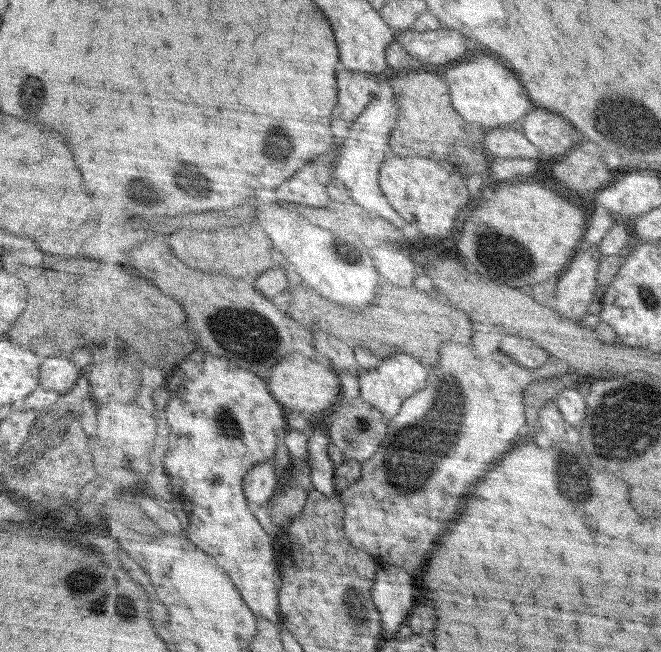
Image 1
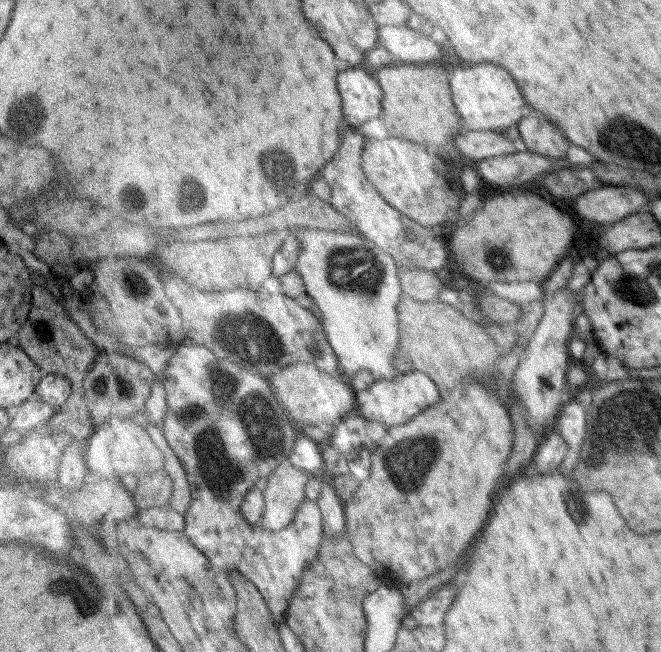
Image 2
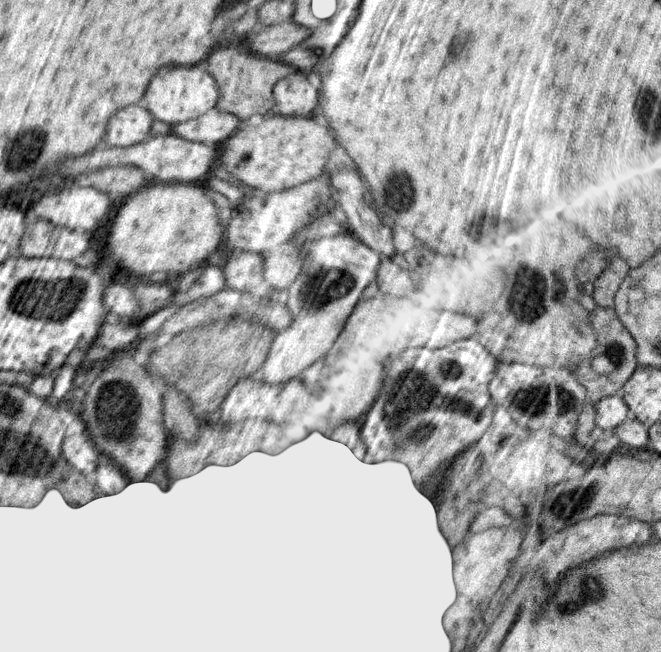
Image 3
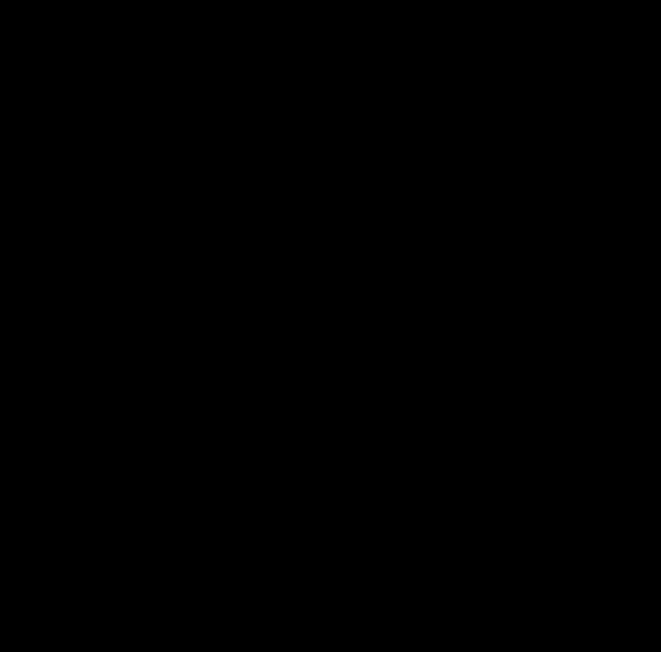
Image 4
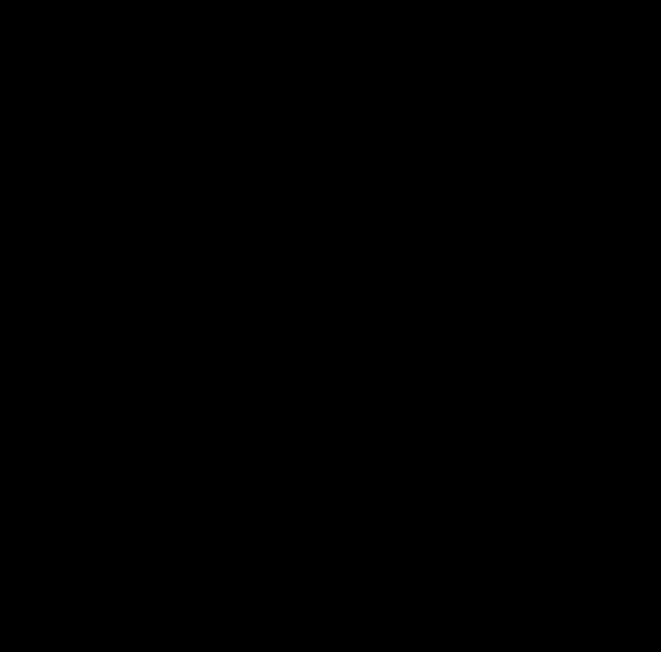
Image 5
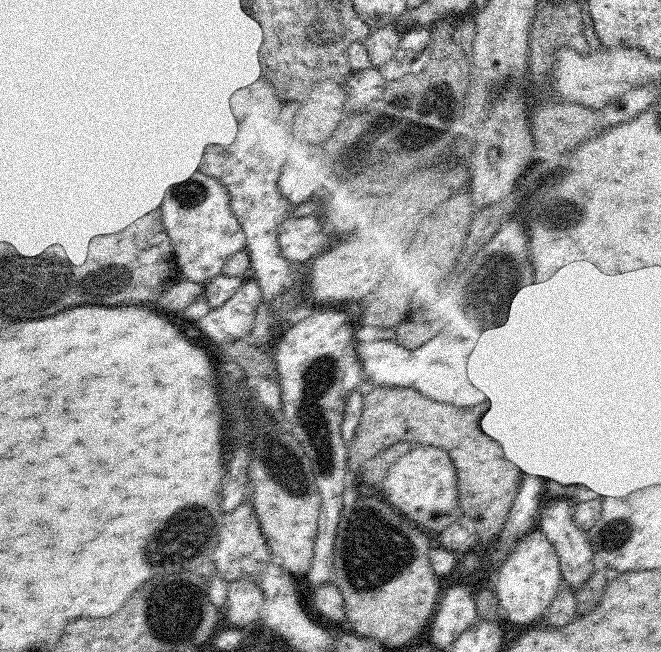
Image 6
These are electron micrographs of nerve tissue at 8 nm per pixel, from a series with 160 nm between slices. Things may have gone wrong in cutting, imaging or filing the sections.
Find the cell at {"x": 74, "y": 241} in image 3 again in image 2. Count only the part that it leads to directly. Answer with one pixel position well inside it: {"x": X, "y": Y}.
{"x": 641, "y": 231}

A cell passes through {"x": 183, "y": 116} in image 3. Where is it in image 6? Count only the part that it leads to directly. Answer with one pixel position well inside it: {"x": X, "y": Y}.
{"x": 527, "y": 583}

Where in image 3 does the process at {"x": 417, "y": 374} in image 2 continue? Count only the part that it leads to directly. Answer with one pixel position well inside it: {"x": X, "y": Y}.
{"x": 291, "y": 404}

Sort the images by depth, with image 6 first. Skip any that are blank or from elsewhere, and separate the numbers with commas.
6, 1, 2, 3

